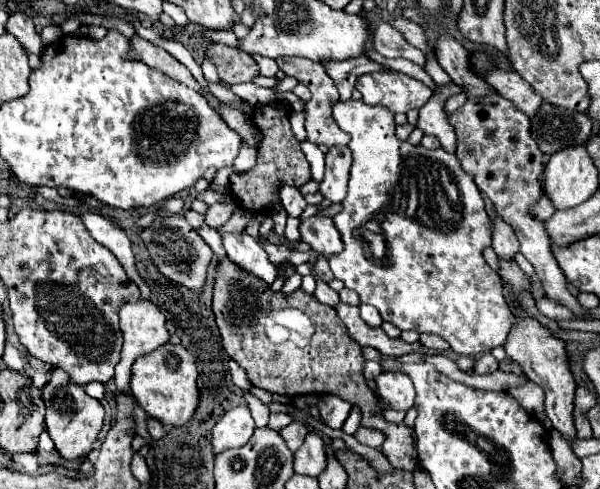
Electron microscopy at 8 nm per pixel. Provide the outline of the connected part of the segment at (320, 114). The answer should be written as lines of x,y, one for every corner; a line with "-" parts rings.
278,57
276,63
286,75
292,75
300,83
306,83
306,87
312,91
312,99
306,103
306,133
308,133
308,141
312,141
316,145
326,145
326,147
348,145
350,143
350,135
346,131
338,129
338,125
334,125
334,119
332,119
332,103
340,99
338,97
338,89
334,85
334,81
326,75
322,65
314,63
310,59
300,59
300,57

